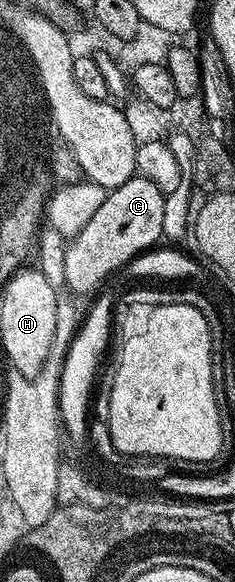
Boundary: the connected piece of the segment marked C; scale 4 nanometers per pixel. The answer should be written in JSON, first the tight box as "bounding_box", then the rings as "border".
{"bounding_box":[65,175,166,293],"border":[[[134,175],[126,183],[107,194],[102,207],[90,218],[90,223],[79,231],[78,235],[67,242],[65,251],[65,283],[69,290],[76,293],[88,293],[95,285],[100,285],[104,280],[113,276],[108,267],[104,267],[104,253],[120,253],[120,241],[140,241],[140,239],[155,239],[159,242],[164,237],[162,231],[162,207],[166,194],[150,179]]]}

